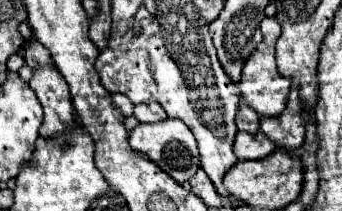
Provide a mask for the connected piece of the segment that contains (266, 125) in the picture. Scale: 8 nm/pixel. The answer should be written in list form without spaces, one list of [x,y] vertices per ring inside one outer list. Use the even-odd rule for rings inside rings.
[[[292,86],[284,112],[274,118],[260,118],[260,132],[274,142],[278,150],[296,152],[304,142],[304,122],[300,114],[302,106],[298,98],[298,86]]]

